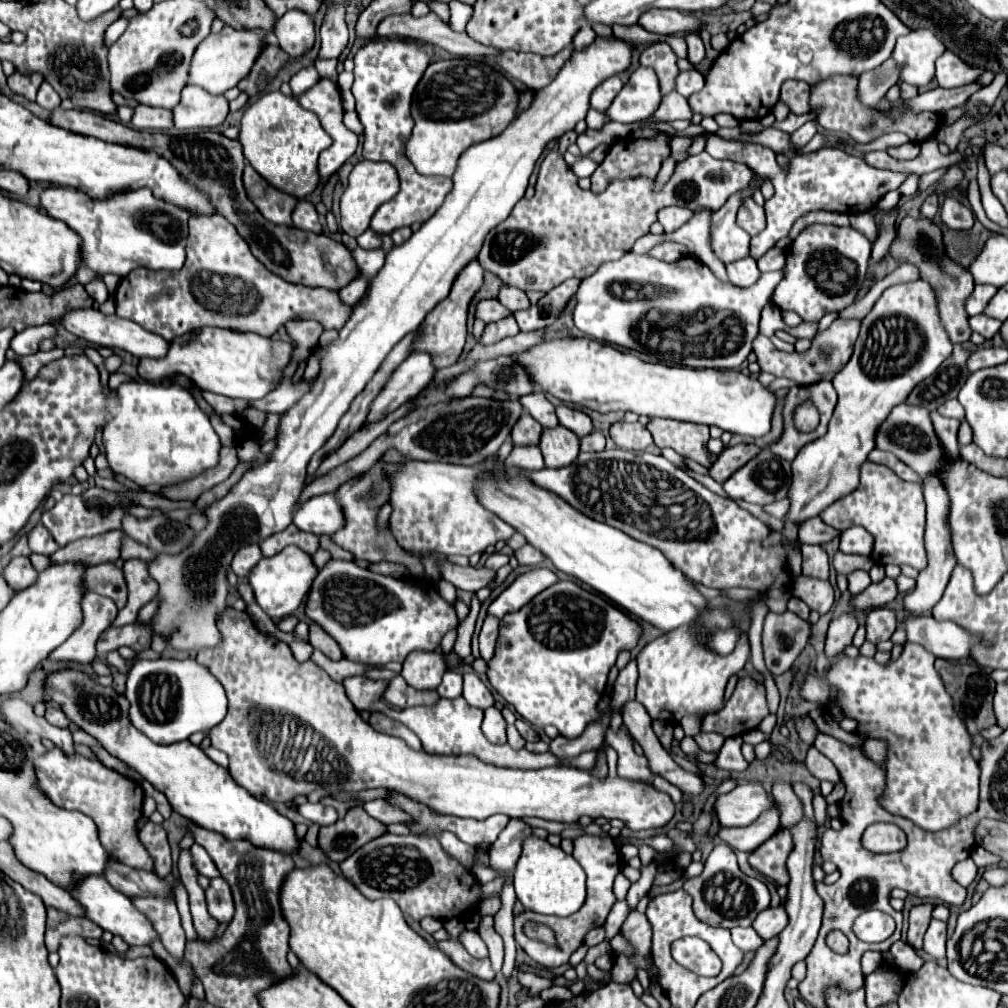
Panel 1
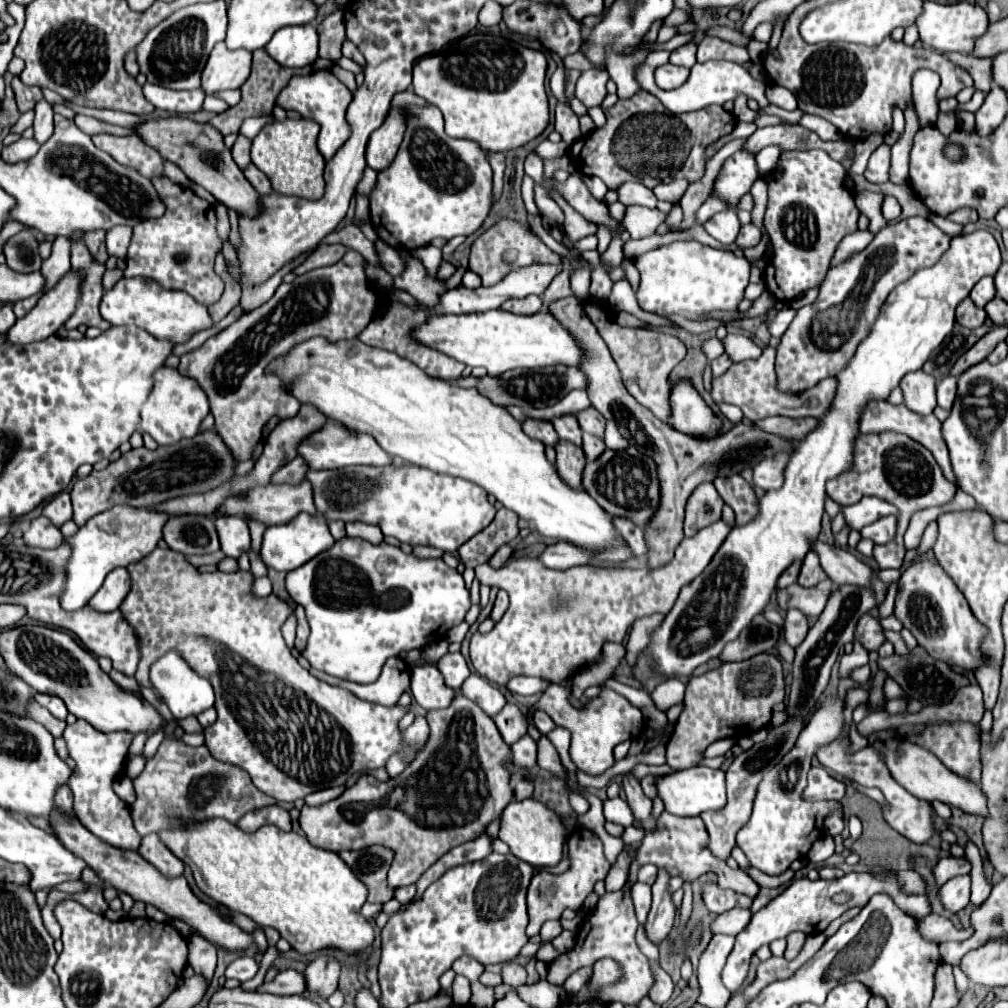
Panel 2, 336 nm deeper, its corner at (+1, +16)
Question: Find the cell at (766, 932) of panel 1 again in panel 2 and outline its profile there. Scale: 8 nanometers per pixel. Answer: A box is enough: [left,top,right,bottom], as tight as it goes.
[710,908,752,936]

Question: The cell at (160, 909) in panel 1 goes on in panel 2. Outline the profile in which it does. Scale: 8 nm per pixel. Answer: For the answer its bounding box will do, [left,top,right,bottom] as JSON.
[64,720,140,850]

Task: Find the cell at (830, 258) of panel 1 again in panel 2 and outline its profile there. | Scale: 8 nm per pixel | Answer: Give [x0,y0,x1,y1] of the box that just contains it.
[762,150,860,302]

